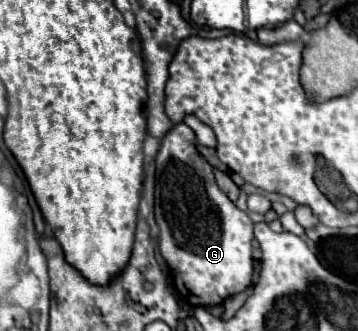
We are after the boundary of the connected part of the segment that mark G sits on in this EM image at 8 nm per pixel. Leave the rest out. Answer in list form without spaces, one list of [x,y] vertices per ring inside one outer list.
[[[183,121],[175,123],[161,139],[155,165],[155,221],[159,227],[159,251],[171,269],[177,293],[193,307],[211,307],[245,291],[251,285],[255,271],[251,255],[253,221],[217,187],[213,167],[197,151],[195,131]]]

